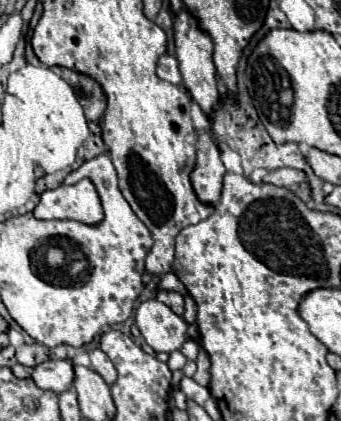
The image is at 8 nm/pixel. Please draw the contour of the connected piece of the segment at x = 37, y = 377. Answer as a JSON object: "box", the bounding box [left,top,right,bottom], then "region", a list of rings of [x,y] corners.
{"box":[32,360,74,394],"region":[[[48,360],[32,370],[32,380],[42,390],[62,394],[74,382],[74,366],[70,360]]]}

